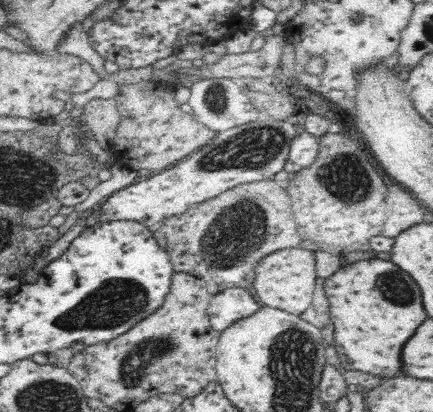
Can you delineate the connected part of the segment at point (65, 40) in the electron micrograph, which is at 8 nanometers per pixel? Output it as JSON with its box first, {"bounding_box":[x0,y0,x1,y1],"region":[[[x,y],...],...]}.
{"bounding_box":[54,20,108,79],"region":[[[81,20],[73,22],[69,28],[65,28],[61,40],[57,42],[54,53],[59,55],[70,55],[83,59],[89,63],[94,70],[101,76],[101,79],[108,79],[108,74],[104,71],[104,58],[99,54],[89,42],[87,31],[83,28]]]}

